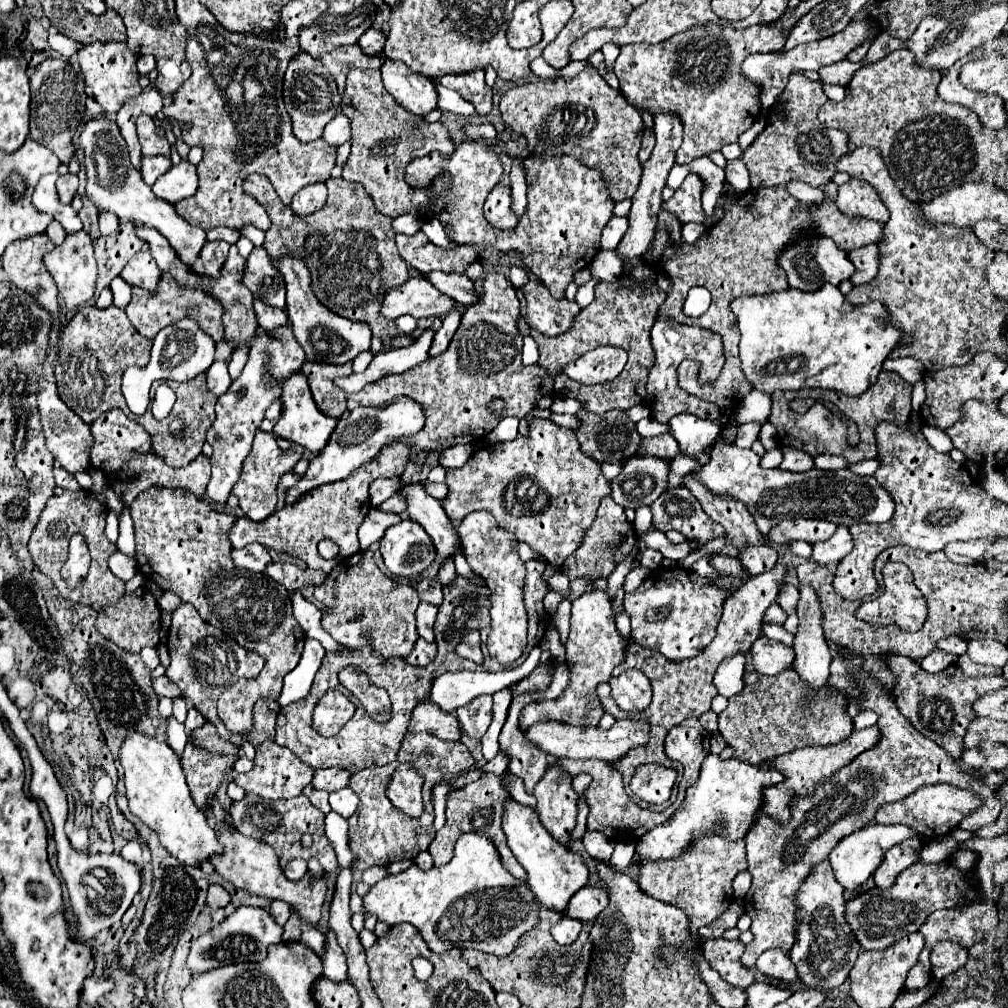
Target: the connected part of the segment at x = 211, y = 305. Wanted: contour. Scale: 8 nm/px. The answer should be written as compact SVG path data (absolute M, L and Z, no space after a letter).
M162 273L160 283L158 283L158 295L150 295L148 291L134 287L132 289L132 301L126 307L126 315L128 315L130 323L140 331L140 335L144 335L148 339L154 339L154 335L160 329L174 325L184 317L192 317L194 321L198 321L200 329L204 329L216 343L224 339L224 325L222 325L224 309L220 309L220 303L210 293L204 293L196 287L188 289L184 285L182 287L176 285L176 279L170 277L170 273Z

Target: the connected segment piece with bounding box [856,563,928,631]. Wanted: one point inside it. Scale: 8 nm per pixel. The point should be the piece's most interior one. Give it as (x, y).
(901, 604)

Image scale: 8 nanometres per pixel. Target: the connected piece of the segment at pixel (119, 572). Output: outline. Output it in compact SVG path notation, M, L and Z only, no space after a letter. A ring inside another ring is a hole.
M120 551L112 553L112 559L108 561L108 567L110 567L110 569L112 569L112 573L114 573L116 577L120 577L122 581L132 579L132 577L134 577L134 573L138 571L136 561L134 561L132 557L128 557L128 555L124 555L124 553L120 553Z

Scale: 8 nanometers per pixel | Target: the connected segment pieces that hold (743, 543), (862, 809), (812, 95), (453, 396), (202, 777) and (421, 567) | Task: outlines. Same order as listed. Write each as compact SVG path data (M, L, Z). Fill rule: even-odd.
M688 475L684 477L682 485L686 489L690 489L690 493L700 501L704 513L726 529L726 535L740 549L738 557L742 559L742 565L748 569L750 575L760 575L760 573L772 569L772 565L776 565L776 557L778 557L776 551L762 541L764 539L762 533L756 529L756 523L752 521L752 515L748 513L748 509L746 509L746 505L742 501L736 501L736 497L716 497L714 493L708 493L708 489L704 489L704 485L700 485L700 481L696 481L696 479L688 477Z
M858 673L856 681L864 687L864 697L856 699L860 709L872 709L880 715L878 719L878 727L880 727L880 743L876 747L872 747L870 751L860 753L850 765L842 767L836 771L836 775L828 777L828 781L816 785L816 793L808 795L808 797L792 797L792 813L790 813L790 821L780 825L778 821L774 821L768 815L760 815L758 821L752 825L752 829L746 833L744 841L746 841L746 860L747 870L752 876L752 881L748 893L743 898L744 909L750 917L752 917L752 927L750 931L754 933L754 941L746 945L746 951L742 955L742 965L744 967L754 967L756 959L772 947L780 947L784 951L790 951L794 945L794 933L796 933L796 891L802 885L802 881L808 877L808 873L814 869L816 861L824 861L830 853L830 849L846 835L860 831L866 823L870 823L878 811L878 807L882 807L884 803L892 803L892 801L900 801L904 799L908 793L914 793L918 787L922 785L934 785L934 783L952 783L956 787L962 789L972 789L976 793L984 791L984 783L980 777L972 775L966 769L960 769L956 765L956 761L952 757L948 757L948 753L938 747L934 741L926 739L924 735L920 735L916 729L912 729L912 725L902 717L902 713L896 709L890 693L886 693L880 683L876 683L874 677L870 677L868 673Z
M792 73L780 95L776 109L786 113L786 119L772 115L766 129L744 151L742 159L750 171L750 189L772 187L788 181L802 181L812 187L824 187L836 173L836 161L848 153L848 135L838 129L826 129L818 123L816 113L826 103L822 83L810 81L802 73Z
M492 273L484 279L484 293L478 305L462 315L460 327L444 355L430 357L418 367L402 375L388 375L376 383L368 383L362 391L348 397L348 411L356 407L384 407L398 397L412 397L422 409L426 423L420 433L402 437L400 443L410 447L410 459L400 475L404 485L422 483L428 471L438 465L440 453L458 443L474 443L484 439L506 415L524 419L536 397L552 393L554 377L540 365L522 365L522 335L518 331L518 297L504 275ZM494 399L504 401L504 413L492 413L488 405ZM418 453L426 453L422 467L416 465Z
M186 743L182 755L182 769L196 805L206 811L206 803L214 797L220 781L228 777L228 771L234 767L238 757L224 757L218 753L208 753L192 743Z
M410 519L386 529L380 539L380 553L388 571L396 577L418 577L436 561L428 533Z

